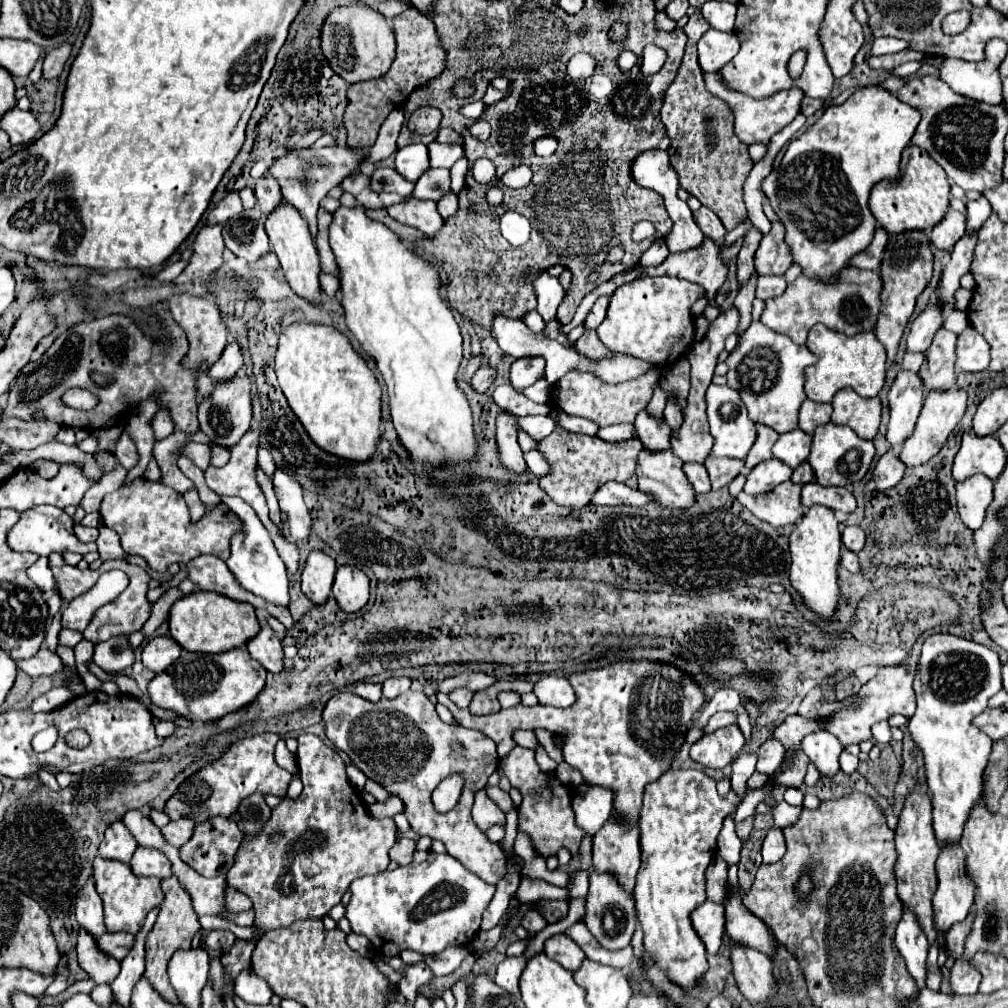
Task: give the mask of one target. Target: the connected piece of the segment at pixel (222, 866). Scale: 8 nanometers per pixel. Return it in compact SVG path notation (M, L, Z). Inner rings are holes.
M214 816L214 818L202 820L202 822L196 822L192 838L184 846L180 846L178 850L180 850L180 858L190 868L200 872L202 876L226 876L226 872L234 864L234 856L236 856L240 842L242 842L242 832L236 826L234 818L232 816L228 816L228 818Z

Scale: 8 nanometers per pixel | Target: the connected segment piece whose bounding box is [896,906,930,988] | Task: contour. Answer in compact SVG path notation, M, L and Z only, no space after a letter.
M906 906L902 910L902 920L896 926L896 946L906 960L910 974L916 978L918 988L924 988L924 978L926 978L924 962L930 944L916 920L916 914Z

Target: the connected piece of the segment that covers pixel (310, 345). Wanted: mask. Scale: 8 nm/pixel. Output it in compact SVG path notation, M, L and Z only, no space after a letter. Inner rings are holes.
M294 322L290 324L278 340L276 350L276 376L278 384L288 398L288 404L304 422L304 428L314 438L314 442L328 454L338 454L346 460L368 460L376 452L380 438L380 404L382 388L376 380L374 370L368 362L352 348L350 340L334 326L314 324L314 322Z

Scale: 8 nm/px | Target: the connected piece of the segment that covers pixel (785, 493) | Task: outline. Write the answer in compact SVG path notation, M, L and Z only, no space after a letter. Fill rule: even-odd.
M782 482L768 494L760 494L752 498L750 494L740 492L736 498L742 506L746 506L756 518L772 524L772 526L786 526L794 524L804 516L804 506L800 502L800 490L802 486L796 486L794 482Z

